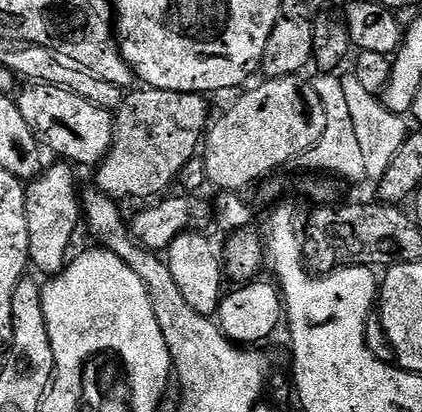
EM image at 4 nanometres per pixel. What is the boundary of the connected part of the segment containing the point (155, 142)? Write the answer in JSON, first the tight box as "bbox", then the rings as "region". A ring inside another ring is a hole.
{"bbox":[96,87,212,201],"region":[[[155,87],[138,90],[131,90],[113,112],[114,144],[96,167],[97,190],[115,201],[150,201],[154,199],[153,195],[161,196],[161,191],[193,161],[194,154],[197,151],[199,154],[204,132],[212,119],[210,107],[203,96],[161,91]]]}

